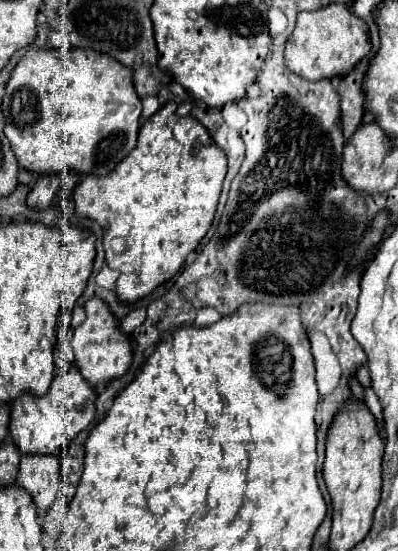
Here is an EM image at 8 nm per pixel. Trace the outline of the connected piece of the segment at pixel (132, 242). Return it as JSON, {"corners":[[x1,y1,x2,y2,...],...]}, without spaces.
{"corners":[[167,102,139,130,137,146,117,164,117,170,105,178,83,176,75,186,75,212,81,218,91,218,103,228,105,262,119,272,115,292,121,304,133,304,149,296,157,286,173,278,185,264,185,258,199,246,201,238,213,224,219,204,223,178,227,174,227,156,211,140,209,132,191,116,177,116,177,104]]}

